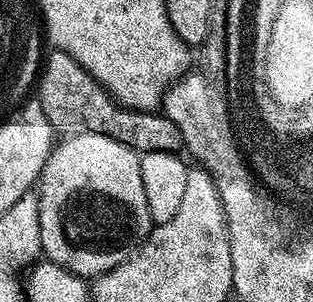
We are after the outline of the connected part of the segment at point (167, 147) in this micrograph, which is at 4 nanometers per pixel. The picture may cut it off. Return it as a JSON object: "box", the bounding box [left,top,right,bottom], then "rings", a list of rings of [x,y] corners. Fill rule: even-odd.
{"box":[38,48,184,155],"rings":[[[53,48],[51,52],[42,61],[43,69],[38,77],[38,100],[53,130],[60,132],[61,129],[64,135],[106,135],[110,139],[118,139],[118,143],[129,145],[141,155],[154,151],[179,154],[184,149],[178,123],[165,117],[163,112],[126,108],[110,96],[71,54],[58,48]]]}

